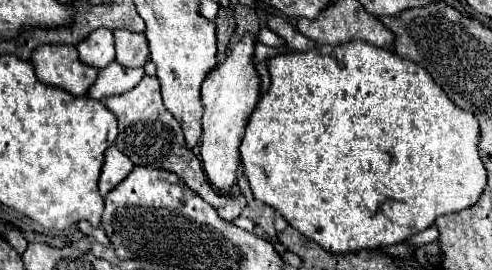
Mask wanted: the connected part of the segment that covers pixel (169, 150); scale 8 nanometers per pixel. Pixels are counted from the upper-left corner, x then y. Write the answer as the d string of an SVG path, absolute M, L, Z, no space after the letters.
M146 75L134 89L130 89L130 91L126 91L122 95L108 97L104 103L116 115L116 119L118 119L116 145L118 145L118 149L124 155L128 155L132 159L134 165L152 167L152 169L166 169L166 171L176 173L192 191L196 191L210 205L214 205L214 209L218 209L220 217L226 219L226 221L232 221L232 219L236 219L242 213L242 209L246 207L244 195L240 195L240 197L230 197L230 193L220 195L206 181L206 175L202 171L202 165L200 165L198 157L184 143L184 135L182 135L182 129L180 129L178 121L162 105L158 77Z

